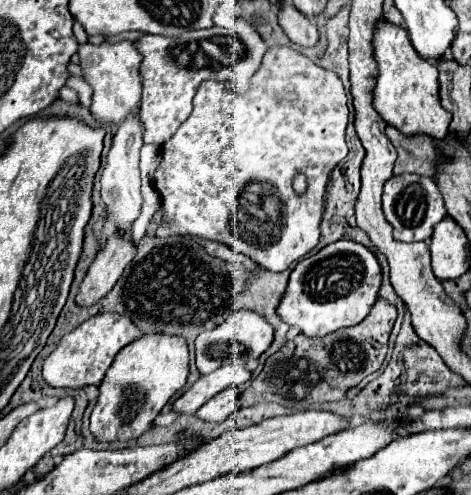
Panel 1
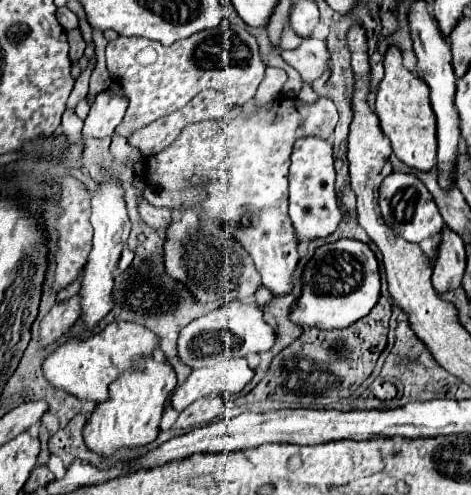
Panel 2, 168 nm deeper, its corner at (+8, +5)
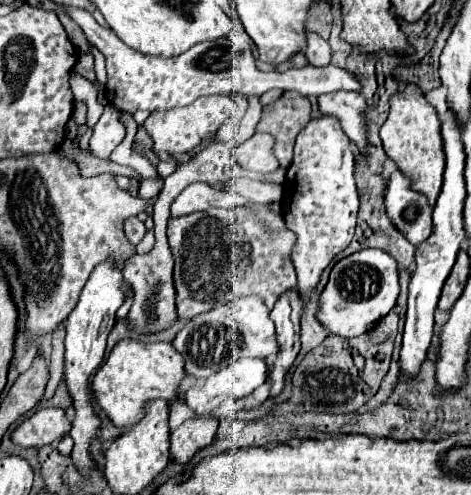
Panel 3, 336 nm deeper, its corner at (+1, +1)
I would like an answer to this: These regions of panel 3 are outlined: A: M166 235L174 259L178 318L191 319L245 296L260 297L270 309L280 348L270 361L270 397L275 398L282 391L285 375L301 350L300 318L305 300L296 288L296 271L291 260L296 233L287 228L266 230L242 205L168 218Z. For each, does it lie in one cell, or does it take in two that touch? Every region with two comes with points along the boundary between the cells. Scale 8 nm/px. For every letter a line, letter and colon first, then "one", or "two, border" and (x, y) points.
A: two, border (295, 288), (285, 290), (278, 297), (271, 310)

